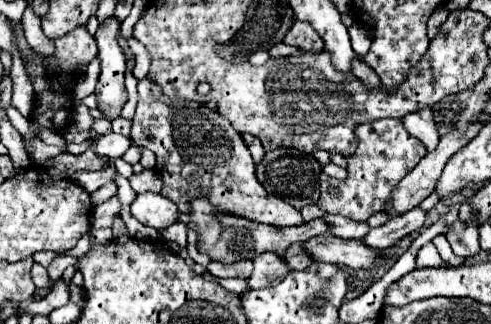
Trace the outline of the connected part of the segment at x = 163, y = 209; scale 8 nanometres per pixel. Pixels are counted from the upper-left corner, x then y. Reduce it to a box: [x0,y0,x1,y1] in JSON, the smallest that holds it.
[131,193,179,231]

